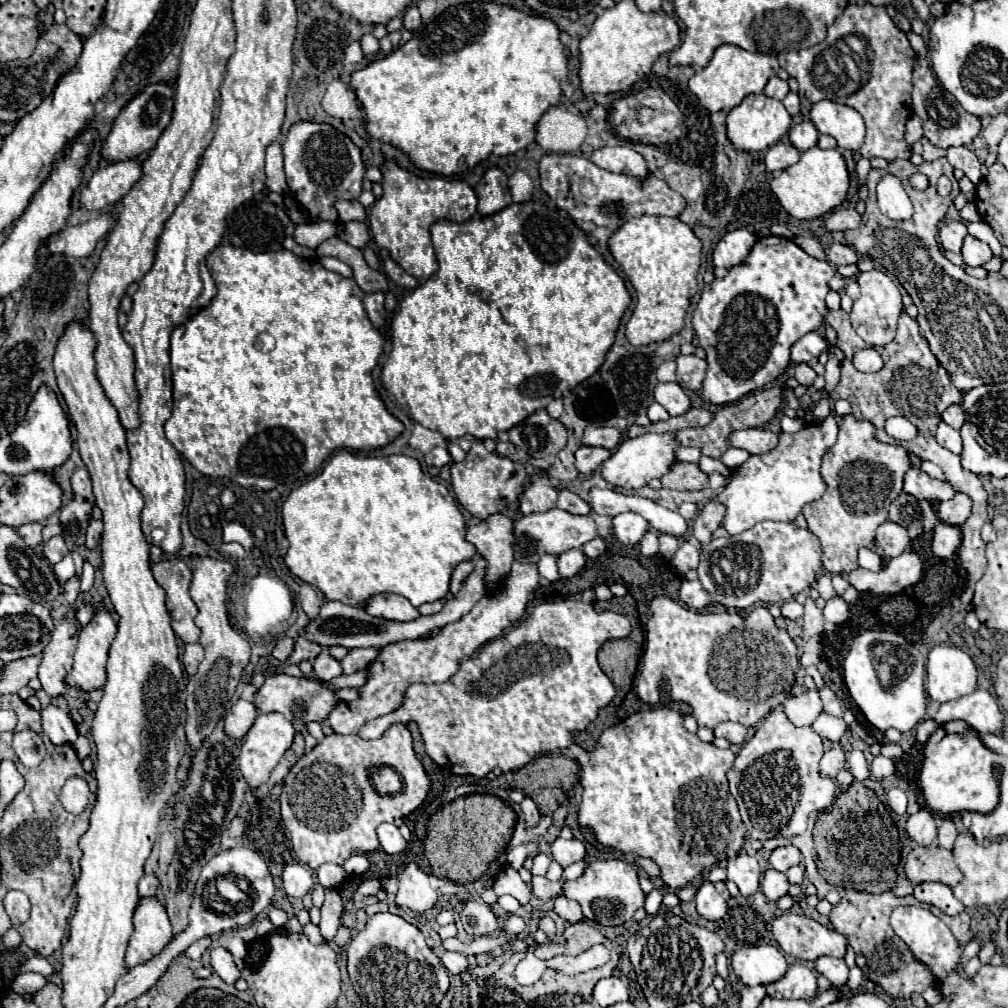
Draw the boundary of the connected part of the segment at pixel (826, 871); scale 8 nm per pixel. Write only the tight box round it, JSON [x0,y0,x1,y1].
[813,781,901,893]

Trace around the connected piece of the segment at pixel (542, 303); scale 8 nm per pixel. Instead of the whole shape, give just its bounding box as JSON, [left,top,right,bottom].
[381,201,631,441]

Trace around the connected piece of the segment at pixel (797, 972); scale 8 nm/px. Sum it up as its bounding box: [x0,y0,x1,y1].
[767,963,817,1001]

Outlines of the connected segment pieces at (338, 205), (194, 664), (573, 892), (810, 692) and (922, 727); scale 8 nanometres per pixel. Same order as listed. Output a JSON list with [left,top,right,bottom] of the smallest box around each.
[[335,199,367,223],[181,643,203,675],[563,859,645,925],[785,689,823,727],[915,719,939,743]]

